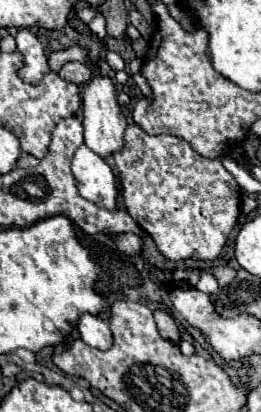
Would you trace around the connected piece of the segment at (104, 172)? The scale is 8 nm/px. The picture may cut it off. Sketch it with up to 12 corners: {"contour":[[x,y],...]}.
{"contour":[[81,145],[71,161],[79,195],[115,211],[119,181],[111,165]]}

